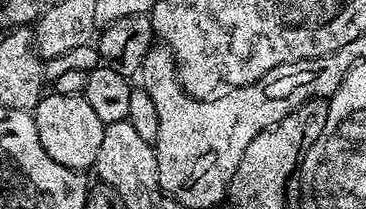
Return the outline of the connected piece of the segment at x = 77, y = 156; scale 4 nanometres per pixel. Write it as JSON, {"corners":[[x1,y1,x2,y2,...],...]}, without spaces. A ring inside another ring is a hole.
{"corners":[[56,92,46,93,31,113,39,132,39,144,43,144,43,152,47,152,55,164,85,172,88,166,90,169,96,163,106,125,99,120,99,116,95,116,84,94,63,96]]}

